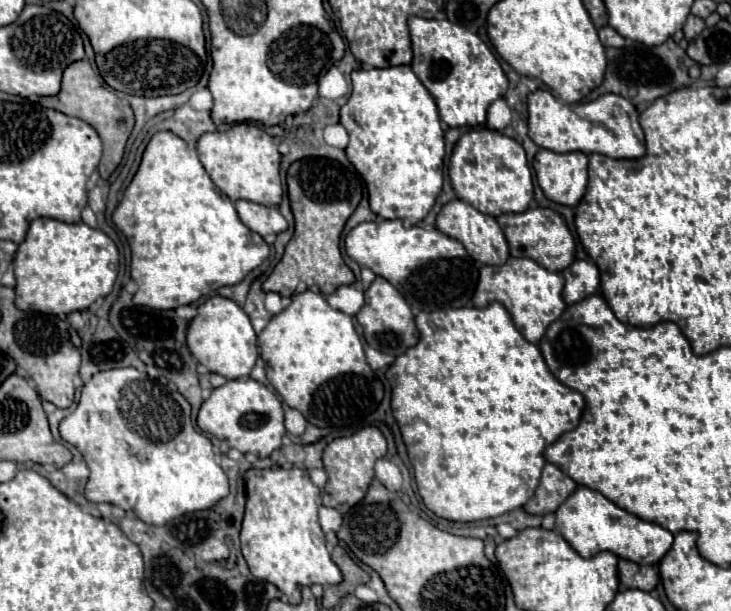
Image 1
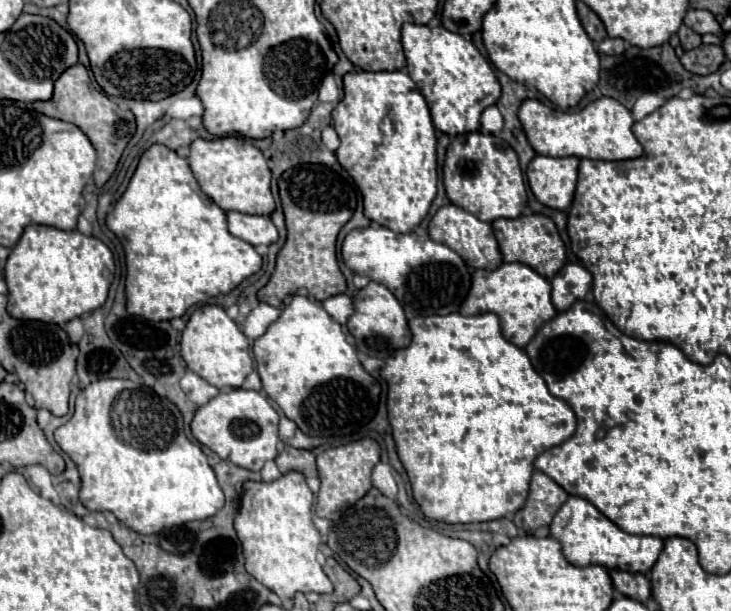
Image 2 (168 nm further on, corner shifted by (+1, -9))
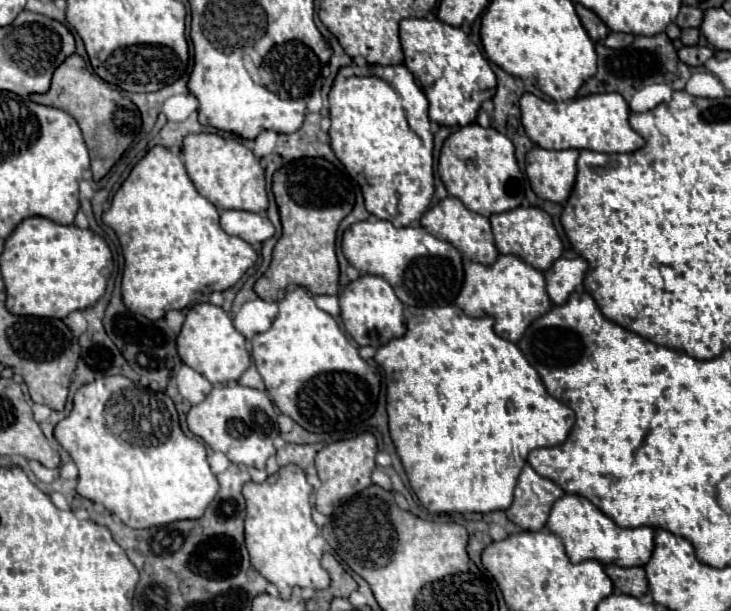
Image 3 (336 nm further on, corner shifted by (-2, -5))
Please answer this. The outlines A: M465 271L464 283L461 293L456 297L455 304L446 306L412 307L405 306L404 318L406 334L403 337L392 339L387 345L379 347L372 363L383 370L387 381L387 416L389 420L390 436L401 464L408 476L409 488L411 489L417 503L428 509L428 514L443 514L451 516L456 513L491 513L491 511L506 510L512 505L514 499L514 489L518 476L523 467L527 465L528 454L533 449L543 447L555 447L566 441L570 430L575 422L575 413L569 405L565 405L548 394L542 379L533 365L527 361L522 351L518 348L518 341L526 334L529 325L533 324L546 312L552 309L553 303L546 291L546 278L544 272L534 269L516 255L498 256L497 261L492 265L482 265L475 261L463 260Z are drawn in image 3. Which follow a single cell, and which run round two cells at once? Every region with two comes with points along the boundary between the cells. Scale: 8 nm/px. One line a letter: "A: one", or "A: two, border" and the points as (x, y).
A: two, border (454, 304), (471, 316), (491, 316), (494, 320), (493, 330), (499, 336), (516, 344)

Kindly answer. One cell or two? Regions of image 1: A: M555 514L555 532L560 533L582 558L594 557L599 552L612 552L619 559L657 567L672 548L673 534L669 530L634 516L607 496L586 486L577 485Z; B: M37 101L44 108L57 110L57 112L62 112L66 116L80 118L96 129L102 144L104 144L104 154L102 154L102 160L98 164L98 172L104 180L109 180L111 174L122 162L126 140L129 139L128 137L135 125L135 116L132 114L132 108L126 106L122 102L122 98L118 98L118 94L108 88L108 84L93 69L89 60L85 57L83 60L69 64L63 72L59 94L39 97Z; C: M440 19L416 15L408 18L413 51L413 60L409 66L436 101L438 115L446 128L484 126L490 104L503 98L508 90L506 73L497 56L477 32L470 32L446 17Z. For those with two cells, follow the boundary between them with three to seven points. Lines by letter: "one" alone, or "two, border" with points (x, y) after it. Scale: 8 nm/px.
A: one
B: one
C: one

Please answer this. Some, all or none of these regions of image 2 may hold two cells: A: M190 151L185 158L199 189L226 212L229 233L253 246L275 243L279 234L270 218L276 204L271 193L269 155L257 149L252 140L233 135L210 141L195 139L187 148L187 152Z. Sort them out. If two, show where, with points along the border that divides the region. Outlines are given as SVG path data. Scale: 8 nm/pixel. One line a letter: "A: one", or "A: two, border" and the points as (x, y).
A: two, border (225, 211), (236, 210), (238, 212), (269, 216)

